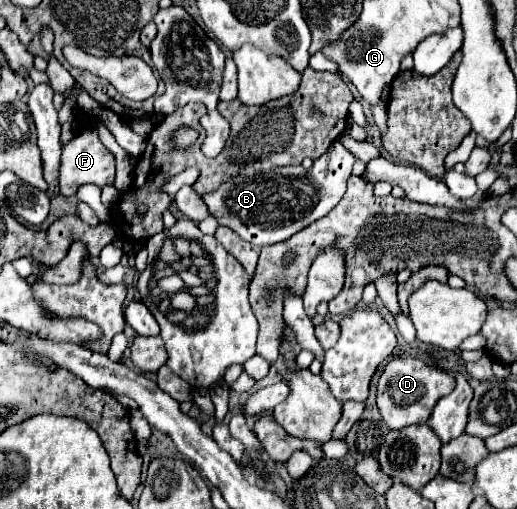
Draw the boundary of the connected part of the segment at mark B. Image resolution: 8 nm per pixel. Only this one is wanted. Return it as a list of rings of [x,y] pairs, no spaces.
[[[334,141],[334,145],[330,145],[330,149],[318,157],[310,169],[304,169],[302,165],[286,165],[272,167],[270,171],[262,171],[252,177],[236,175],[212,193],[204,195],[204,199],[218,225],[232,229],[234,221],[234,233],[240,239],[280,243],[310,223],[322,219],[338,205],[346,191],[352,165],[352,153],[348,153],[340,141]]]

